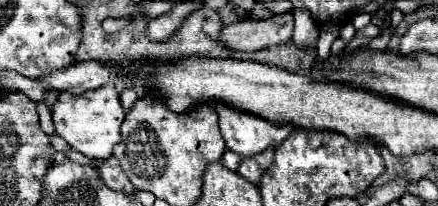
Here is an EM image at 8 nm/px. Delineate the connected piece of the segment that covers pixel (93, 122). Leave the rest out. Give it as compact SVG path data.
M106 84L102 88L88 90L88 94L82 96L62 92L52 108L52 120L56 126L56 134L64 138L70 148L82 152L92 160L106 160L112 156L112 148L122 138L120 124L124 122L124 110L120 106L116 88L112 84Z

